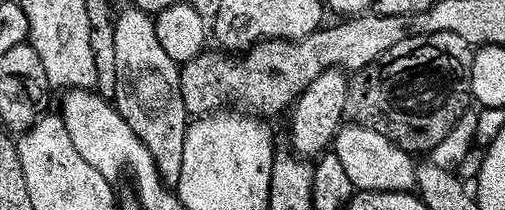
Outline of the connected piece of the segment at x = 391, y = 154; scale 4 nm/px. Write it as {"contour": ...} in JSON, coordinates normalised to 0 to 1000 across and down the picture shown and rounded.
{"contour":[[[703,595],[675,605],[671,633],[665,638],[661,729],[669,767],[677,767],[707,914],[816,919],[824,910],[826,762],[808,724],[798,719],[788,686],[756,652],[756,633],[741,633],[741,614]]]}

